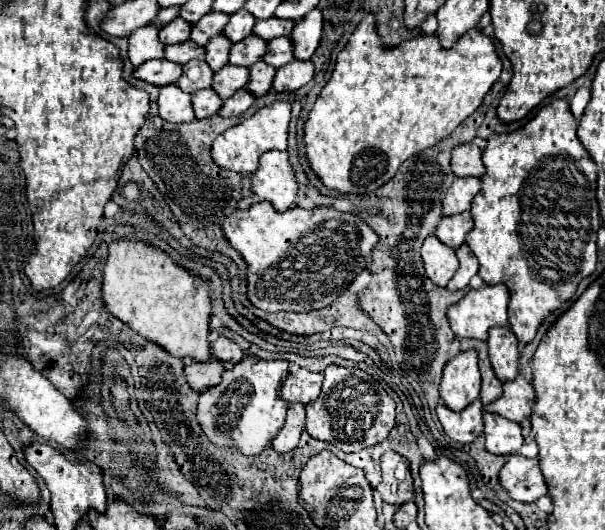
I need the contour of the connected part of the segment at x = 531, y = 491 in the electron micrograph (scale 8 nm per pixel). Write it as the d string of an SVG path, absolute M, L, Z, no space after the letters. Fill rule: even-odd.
M521 455L509 457L499 471L499 483L511 499L521 503L533 503L547 493L543 475L539 473L539 461Z

